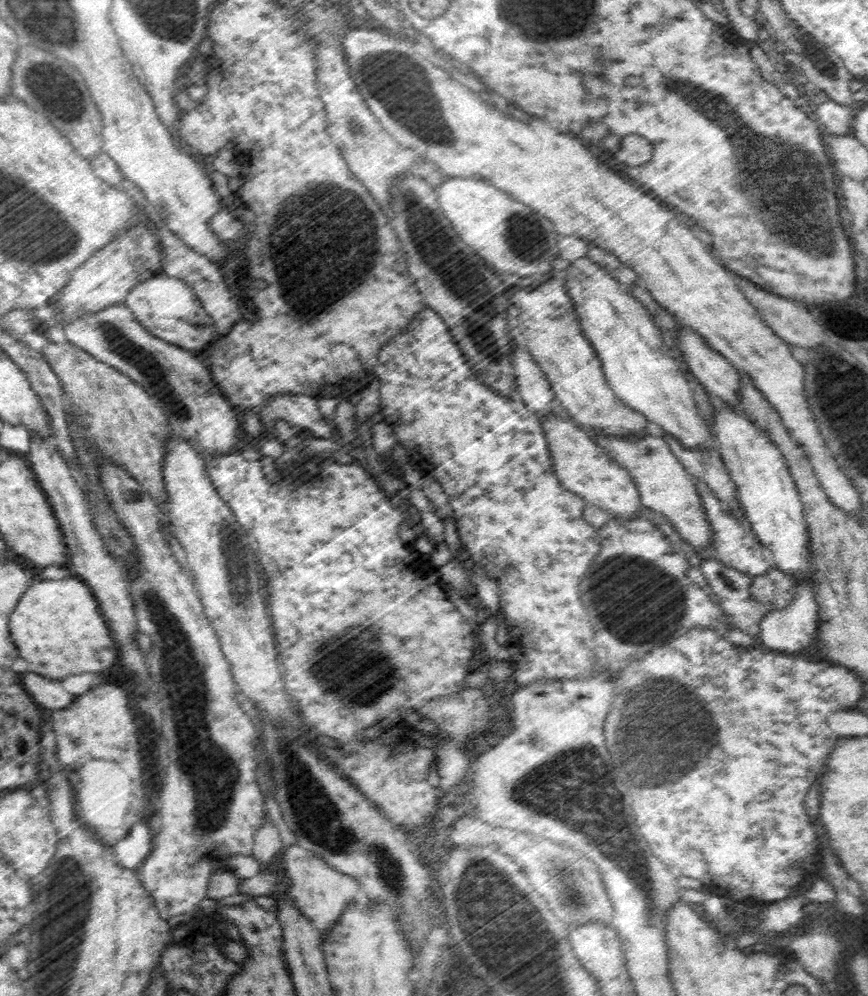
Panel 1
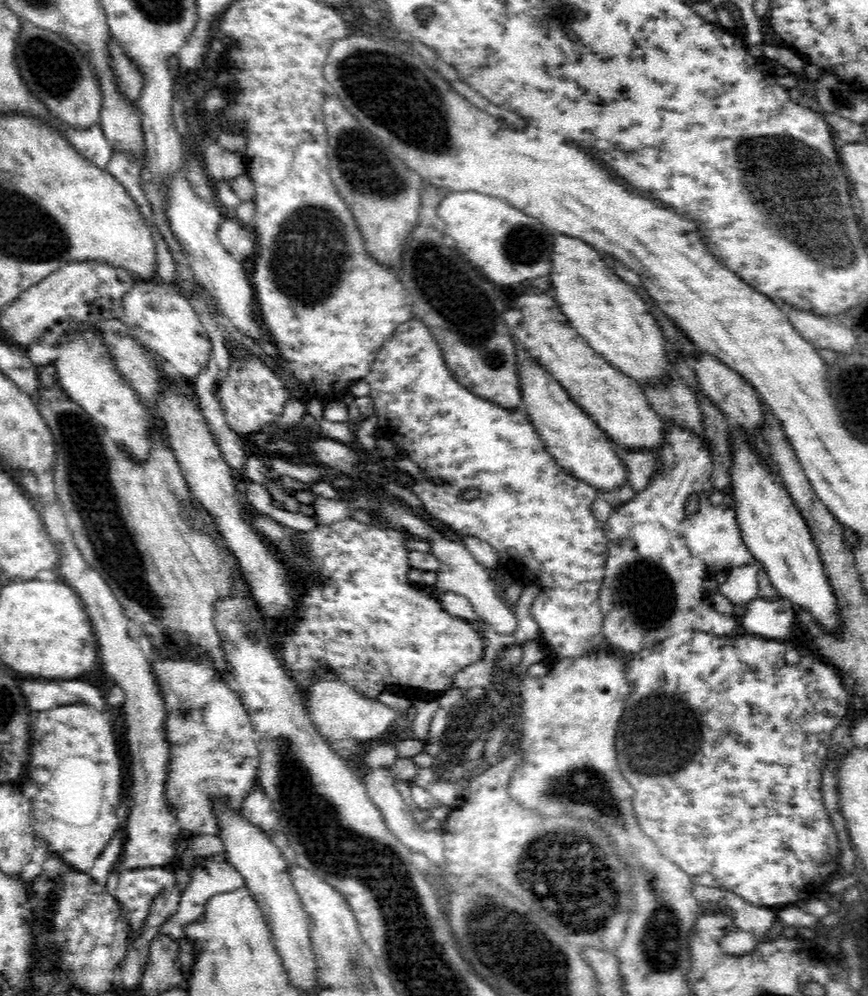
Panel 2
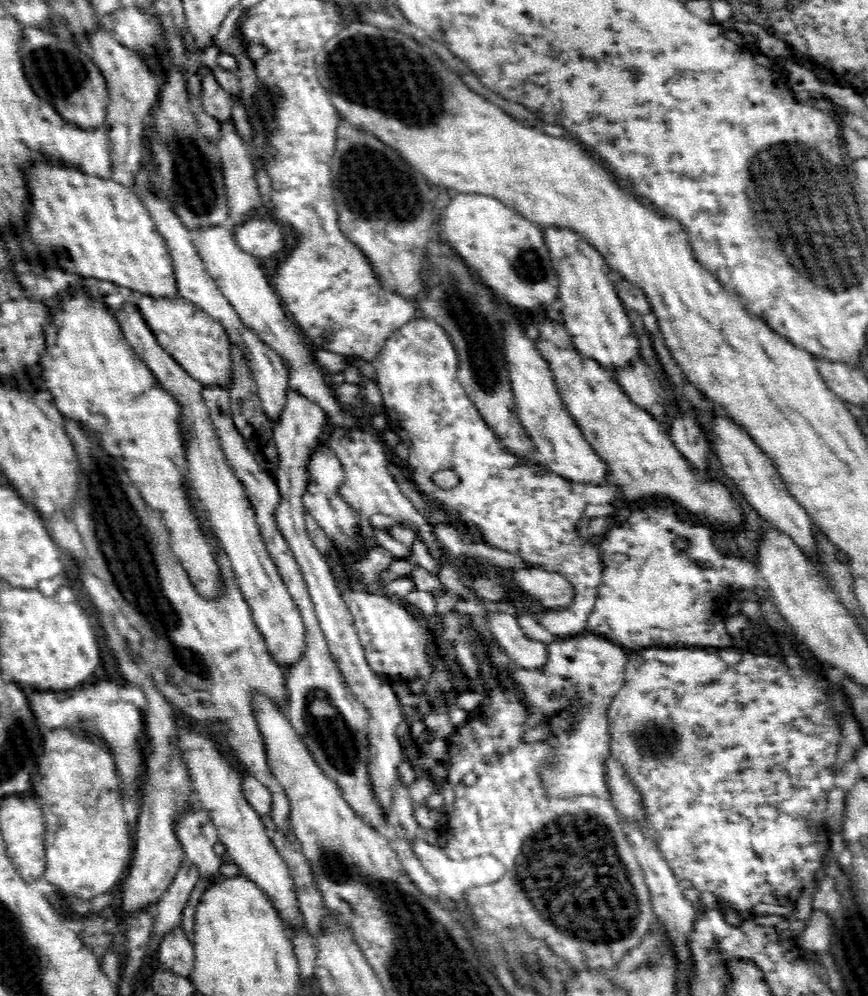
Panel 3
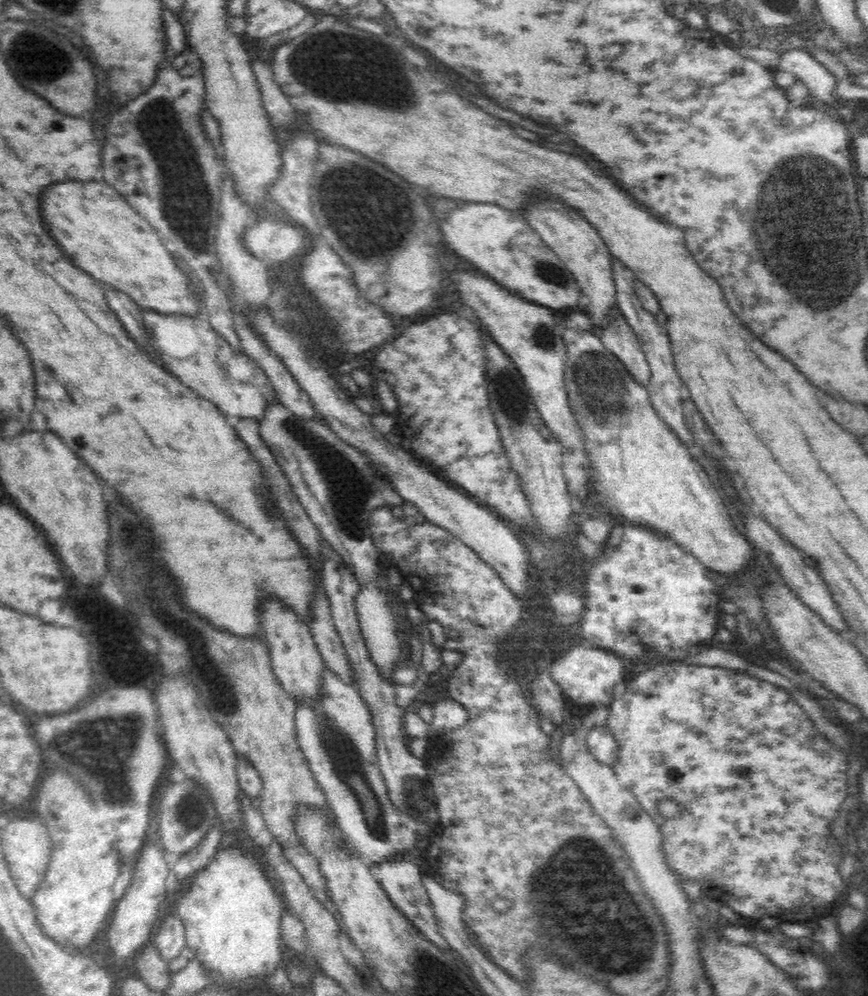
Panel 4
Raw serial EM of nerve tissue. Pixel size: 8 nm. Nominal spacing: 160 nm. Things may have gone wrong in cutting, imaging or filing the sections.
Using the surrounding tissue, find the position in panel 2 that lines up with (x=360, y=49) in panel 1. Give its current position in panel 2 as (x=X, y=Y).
(x=358, y=56)

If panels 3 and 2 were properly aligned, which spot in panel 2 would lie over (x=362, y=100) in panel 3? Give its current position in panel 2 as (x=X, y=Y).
(x=360, y=107)

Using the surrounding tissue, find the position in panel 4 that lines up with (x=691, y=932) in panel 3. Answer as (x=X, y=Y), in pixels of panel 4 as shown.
(x=705, y=950)

